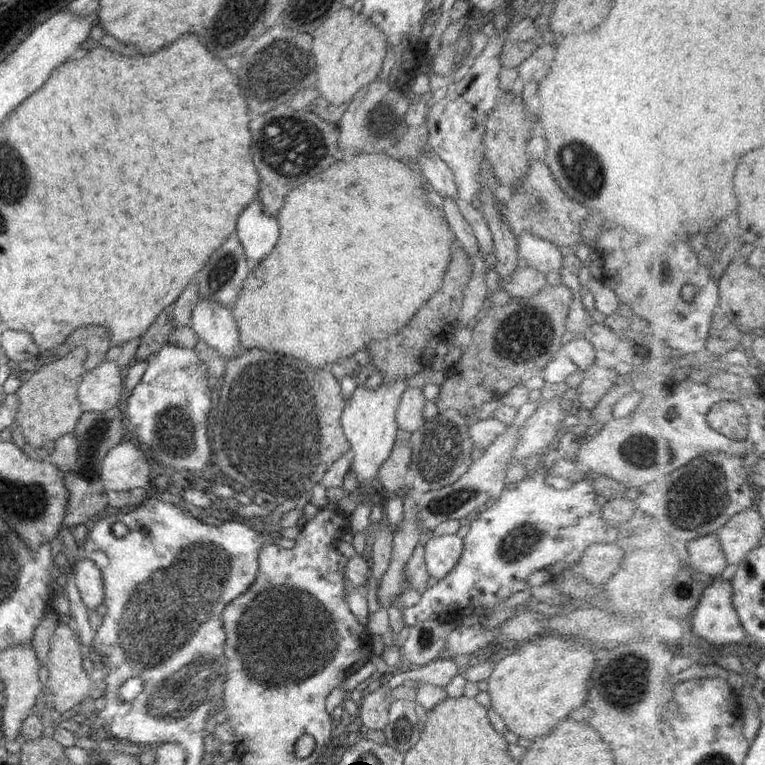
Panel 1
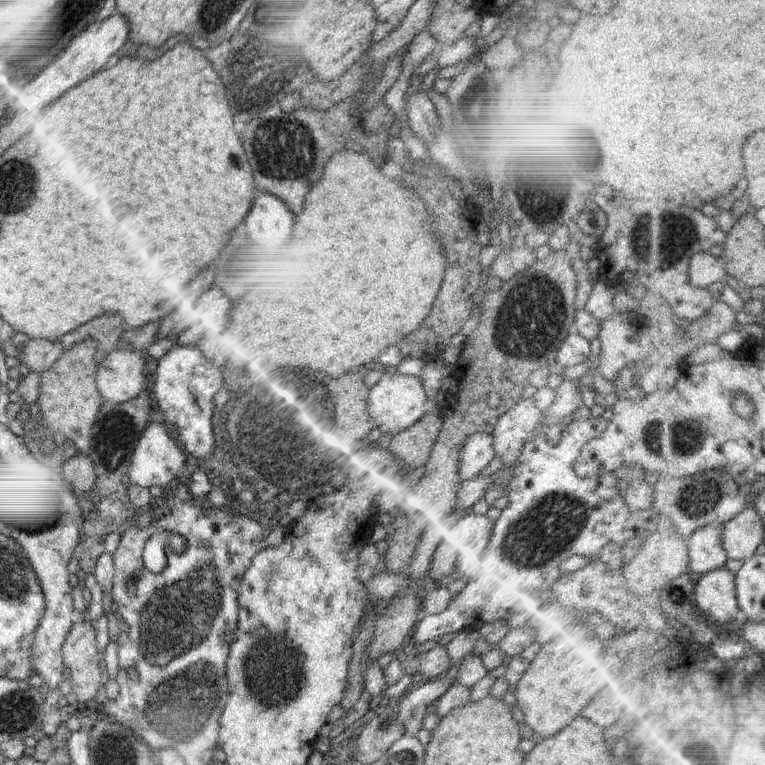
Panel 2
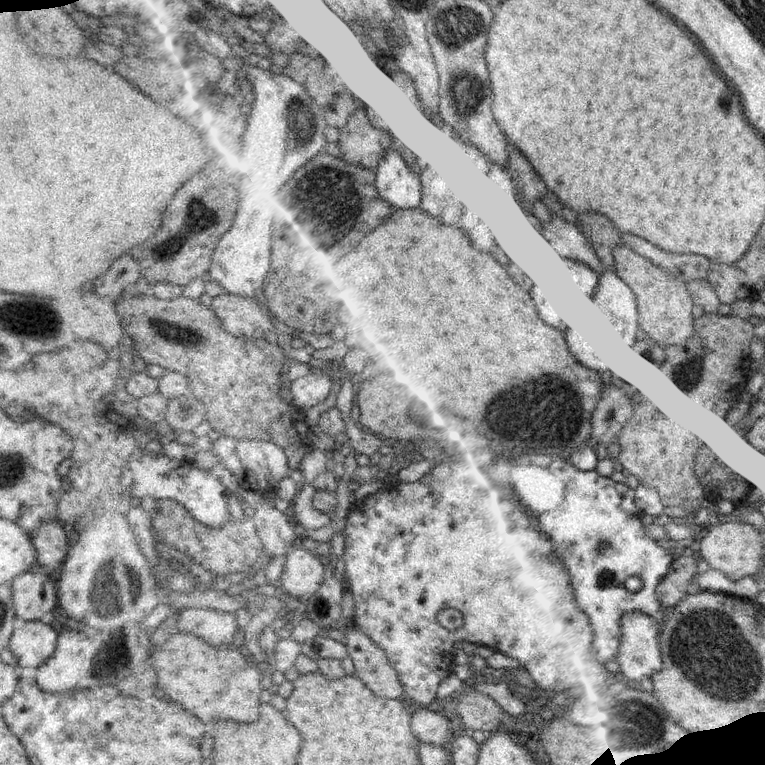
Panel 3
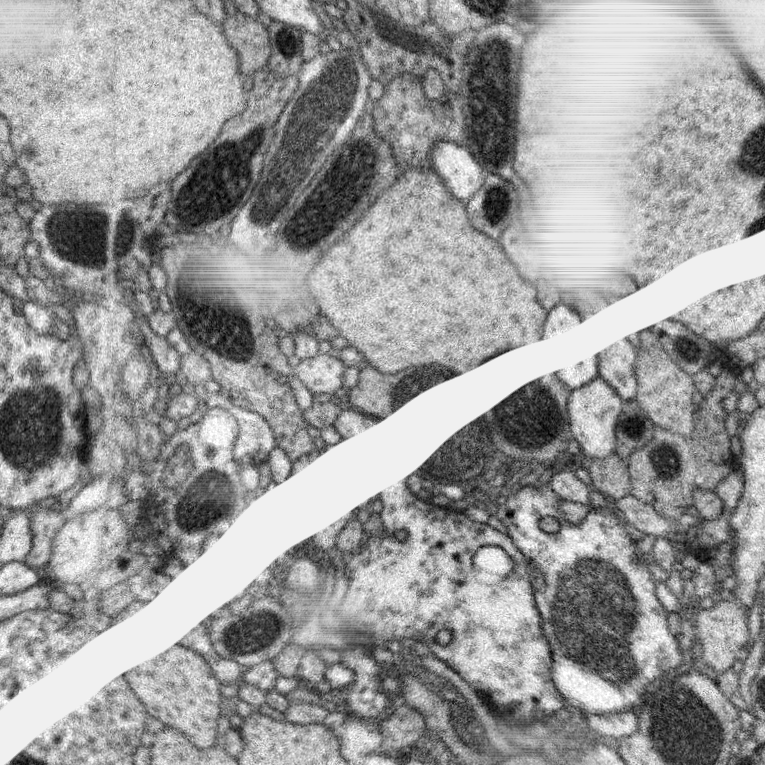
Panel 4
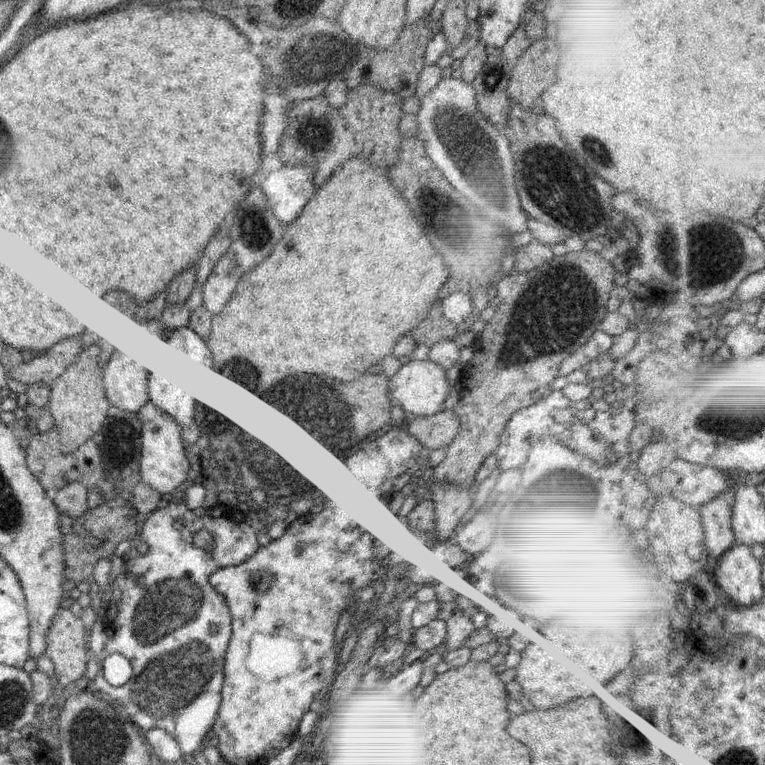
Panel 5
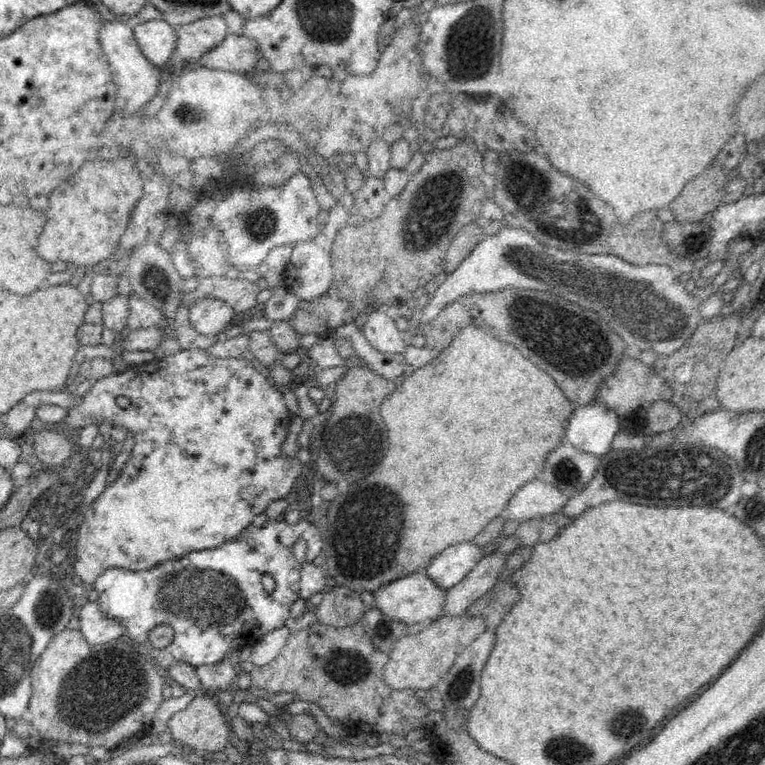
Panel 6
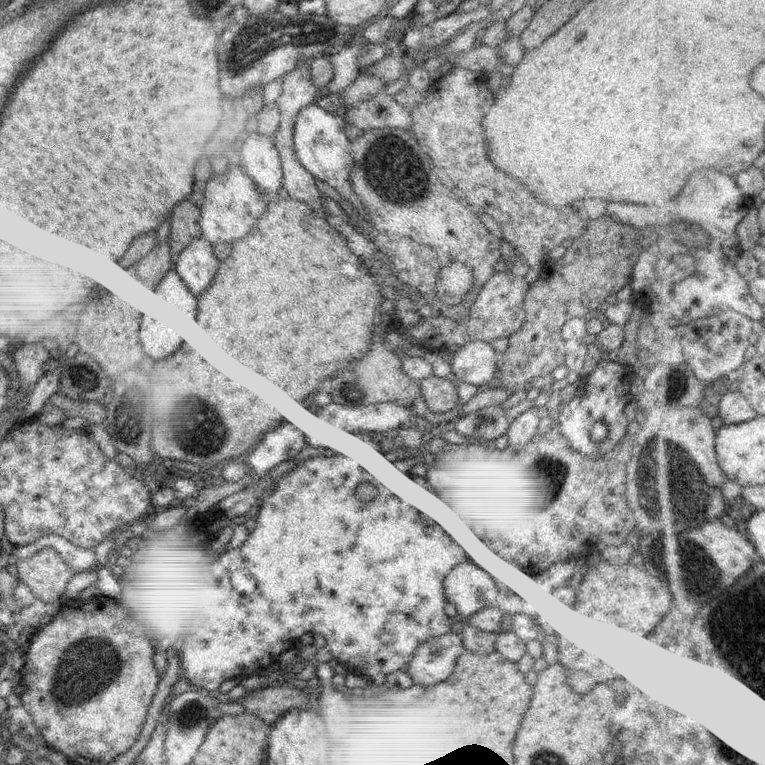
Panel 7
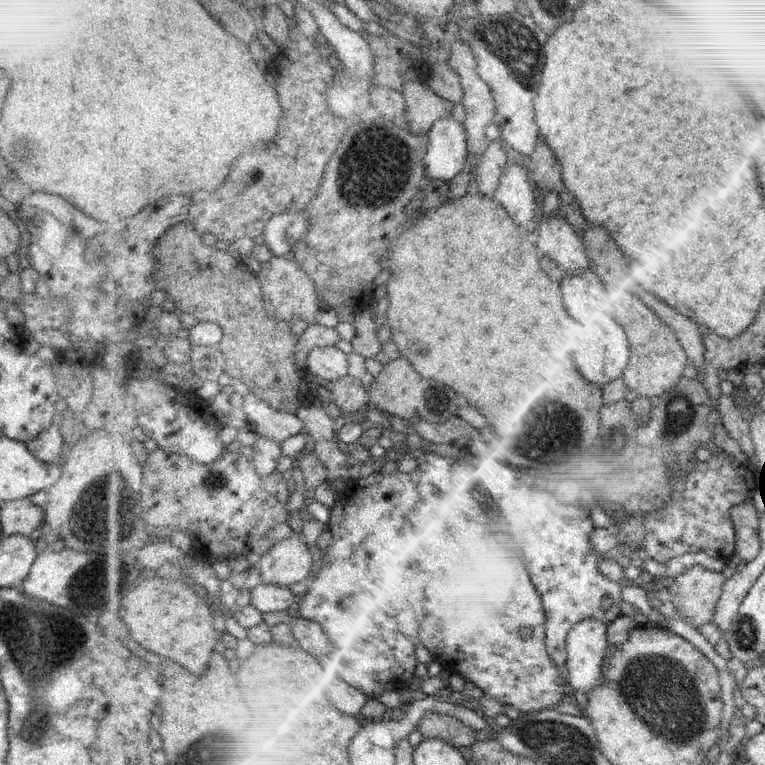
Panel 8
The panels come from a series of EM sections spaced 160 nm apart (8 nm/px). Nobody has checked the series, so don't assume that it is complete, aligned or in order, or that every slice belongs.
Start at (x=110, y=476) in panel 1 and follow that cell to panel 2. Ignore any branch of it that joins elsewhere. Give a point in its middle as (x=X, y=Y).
(x=158, y=458)

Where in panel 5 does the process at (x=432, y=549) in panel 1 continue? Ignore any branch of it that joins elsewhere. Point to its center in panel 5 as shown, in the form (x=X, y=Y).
(x=476, y=536)

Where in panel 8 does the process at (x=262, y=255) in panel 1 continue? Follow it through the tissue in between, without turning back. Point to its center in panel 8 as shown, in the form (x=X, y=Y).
(x=445, y=157)

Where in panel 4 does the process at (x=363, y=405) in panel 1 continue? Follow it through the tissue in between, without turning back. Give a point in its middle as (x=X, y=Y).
(x=322, y=376)

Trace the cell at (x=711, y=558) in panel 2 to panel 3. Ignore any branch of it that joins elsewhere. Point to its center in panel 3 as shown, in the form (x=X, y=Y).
(x=48, y=542)

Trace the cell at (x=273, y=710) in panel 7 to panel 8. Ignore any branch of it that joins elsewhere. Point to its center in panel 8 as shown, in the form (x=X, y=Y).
(x=437, y=726)

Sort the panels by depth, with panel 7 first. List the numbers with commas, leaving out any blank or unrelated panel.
7, 8, 3, 6, 4, 5, 2, 1

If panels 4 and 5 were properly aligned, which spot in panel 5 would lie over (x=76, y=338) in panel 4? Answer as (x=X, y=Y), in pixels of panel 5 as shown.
(x=717, y=343)

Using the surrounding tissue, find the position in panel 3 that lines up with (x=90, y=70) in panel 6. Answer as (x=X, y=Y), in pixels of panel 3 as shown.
(x=72, y=707)

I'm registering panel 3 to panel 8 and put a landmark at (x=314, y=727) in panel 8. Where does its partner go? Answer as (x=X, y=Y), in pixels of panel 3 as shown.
(x=375, y=724)

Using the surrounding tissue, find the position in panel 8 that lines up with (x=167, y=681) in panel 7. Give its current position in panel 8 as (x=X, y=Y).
(x=578, y=698)

